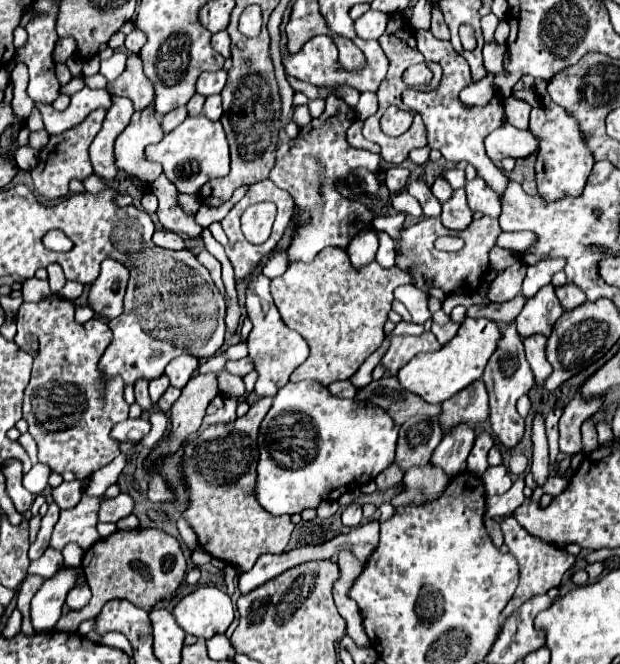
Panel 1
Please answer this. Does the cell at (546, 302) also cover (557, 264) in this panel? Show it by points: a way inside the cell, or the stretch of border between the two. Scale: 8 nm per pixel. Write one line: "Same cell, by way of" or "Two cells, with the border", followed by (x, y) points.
Two cells, with the border (527, 298), (531, 298), (535, 293), (537, 293), (537, 291), (540, 291), (543, 287), (545, 287), (545, 285), (551, 284)

